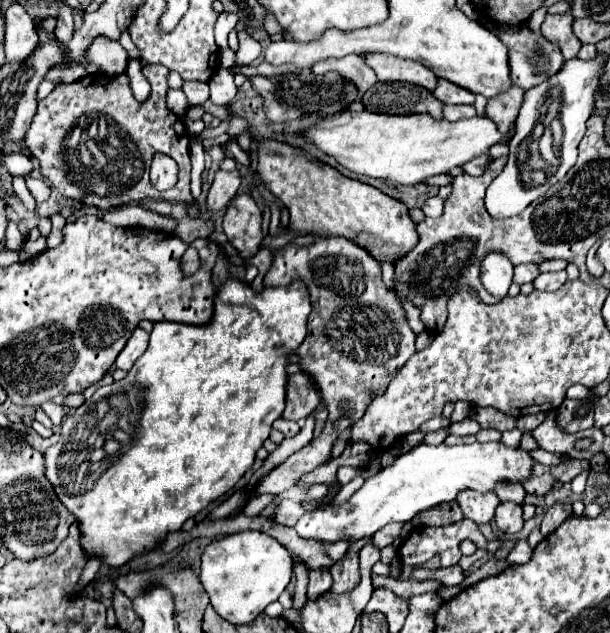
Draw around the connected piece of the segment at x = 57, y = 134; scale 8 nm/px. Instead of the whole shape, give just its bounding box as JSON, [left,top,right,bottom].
[25,64,193,210]

